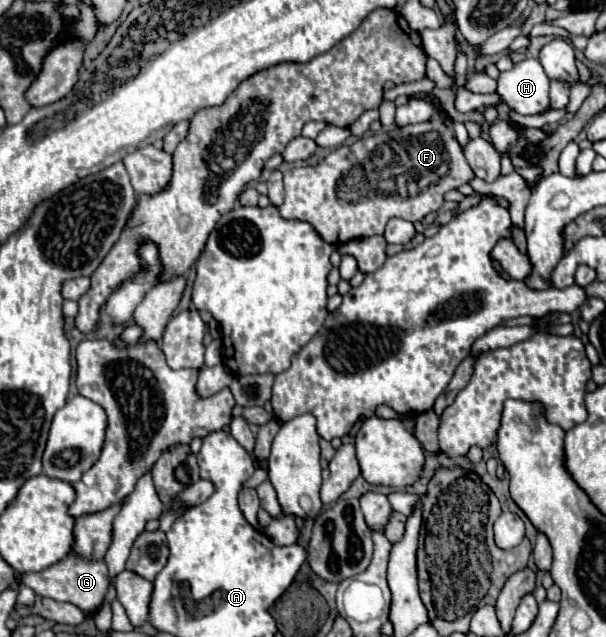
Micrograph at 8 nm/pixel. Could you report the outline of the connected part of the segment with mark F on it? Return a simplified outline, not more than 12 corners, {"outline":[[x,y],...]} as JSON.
{"outline":[[444,122],[284,172],[284,218],[334,246],[422,220],[472,170]]}

